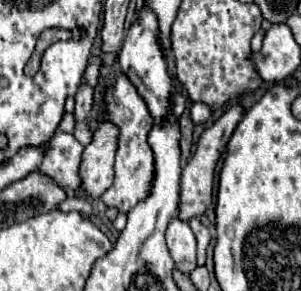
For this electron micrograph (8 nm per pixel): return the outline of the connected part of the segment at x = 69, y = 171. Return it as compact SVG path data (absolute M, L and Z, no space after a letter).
M56 131L50 139L50 149L44 155L40 173L52 177L60 187L76 191L80 187L80 161L84 147L76 141L72 133Z

